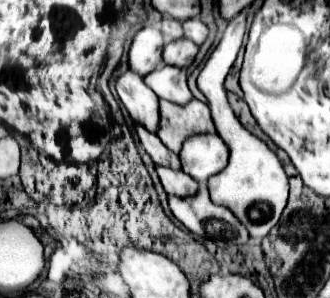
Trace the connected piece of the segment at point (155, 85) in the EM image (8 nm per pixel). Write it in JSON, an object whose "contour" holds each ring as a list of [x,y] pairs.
{"contour":[[[162,65],[156,71],[148,73],[144,81],[150,89],[154,89],[154,93],[160,99],[166,99],[178,105],[186,105],[192,99],[192,93],[186,85],[186,71],[180,67]]]}

